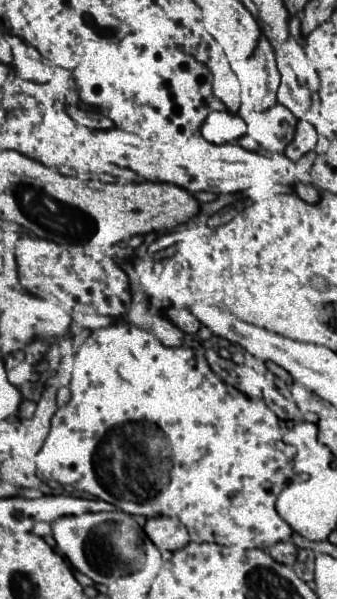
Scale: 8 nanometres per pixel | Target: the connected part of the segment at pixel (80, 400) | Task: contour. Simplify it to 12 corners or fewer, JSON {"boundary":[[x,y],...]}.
{"boundary":[[75,353],[43,479],[267,551],[295,447],[205,353]]}

